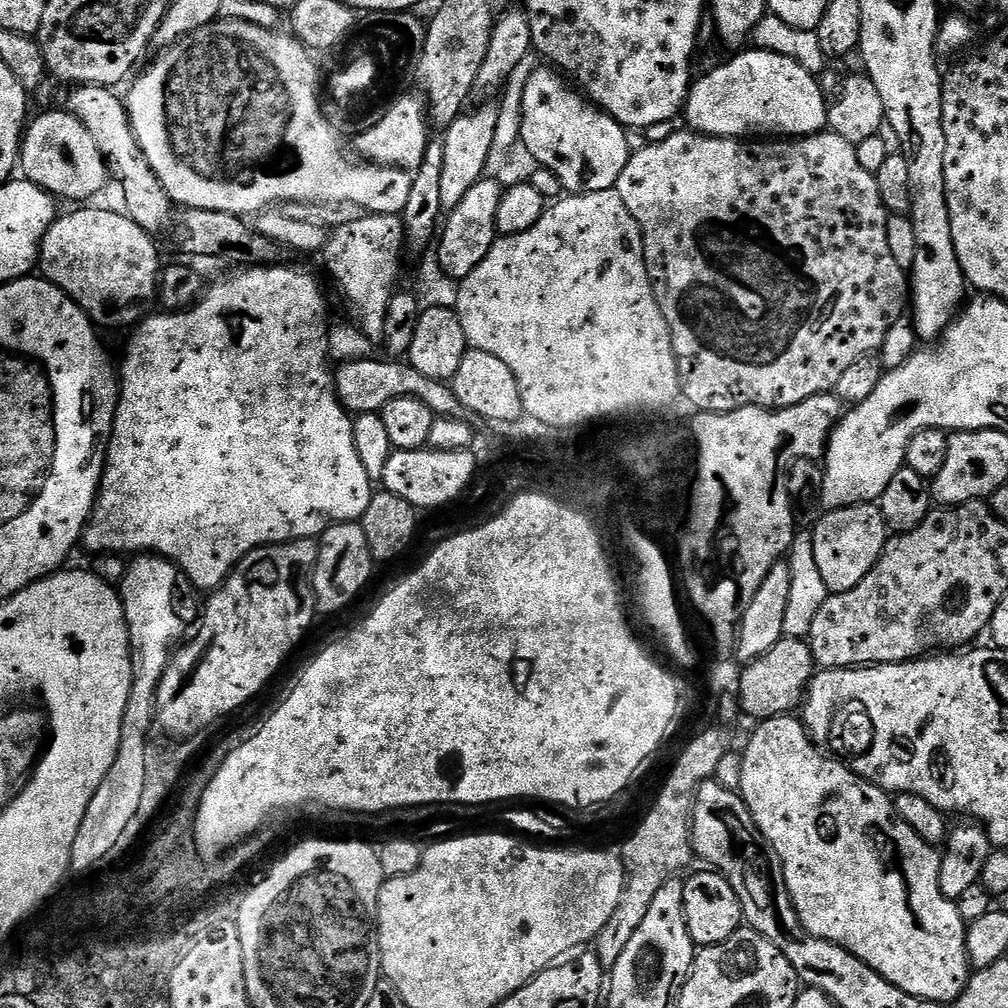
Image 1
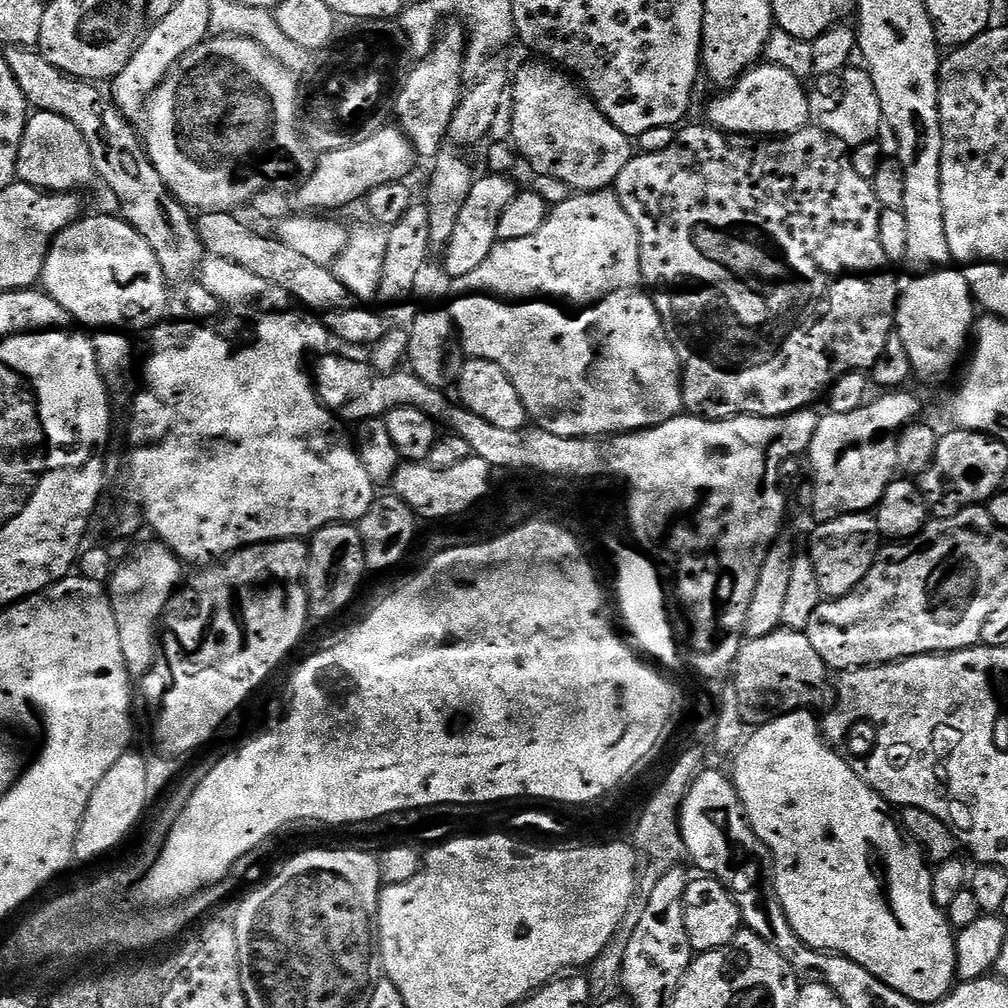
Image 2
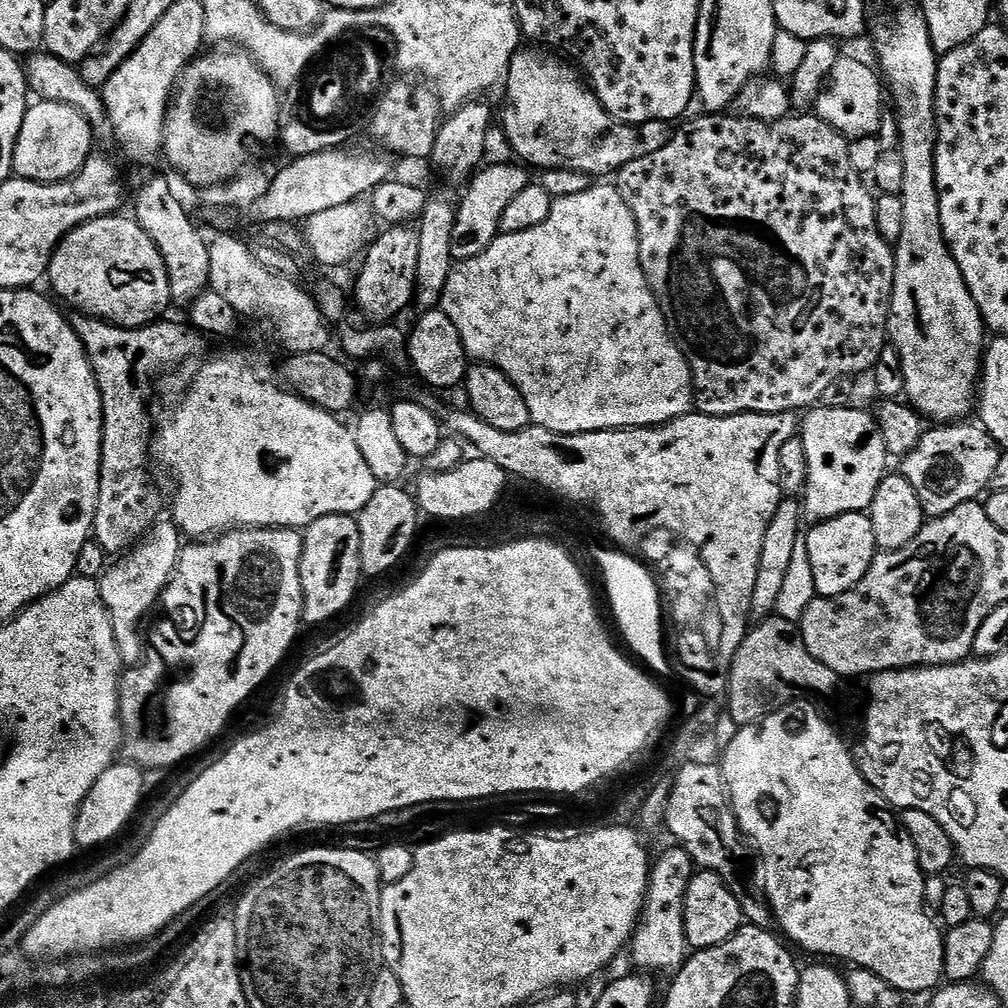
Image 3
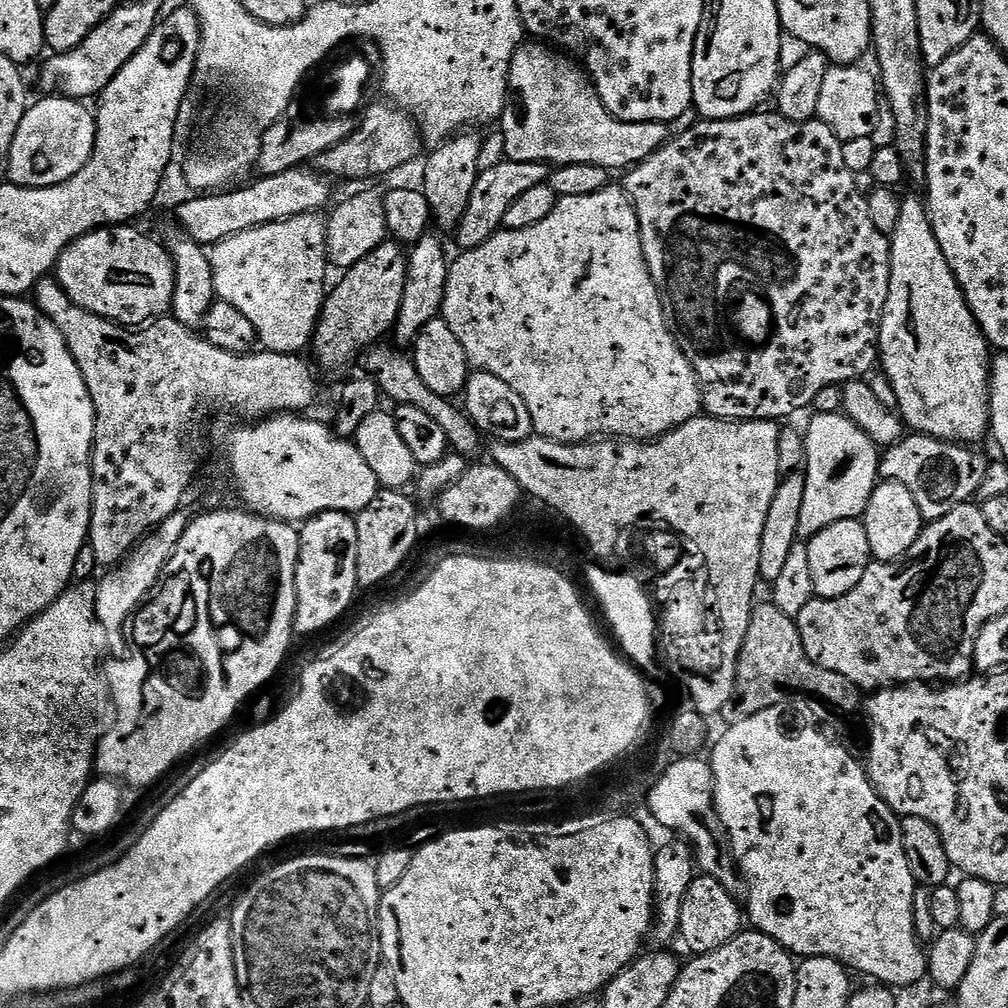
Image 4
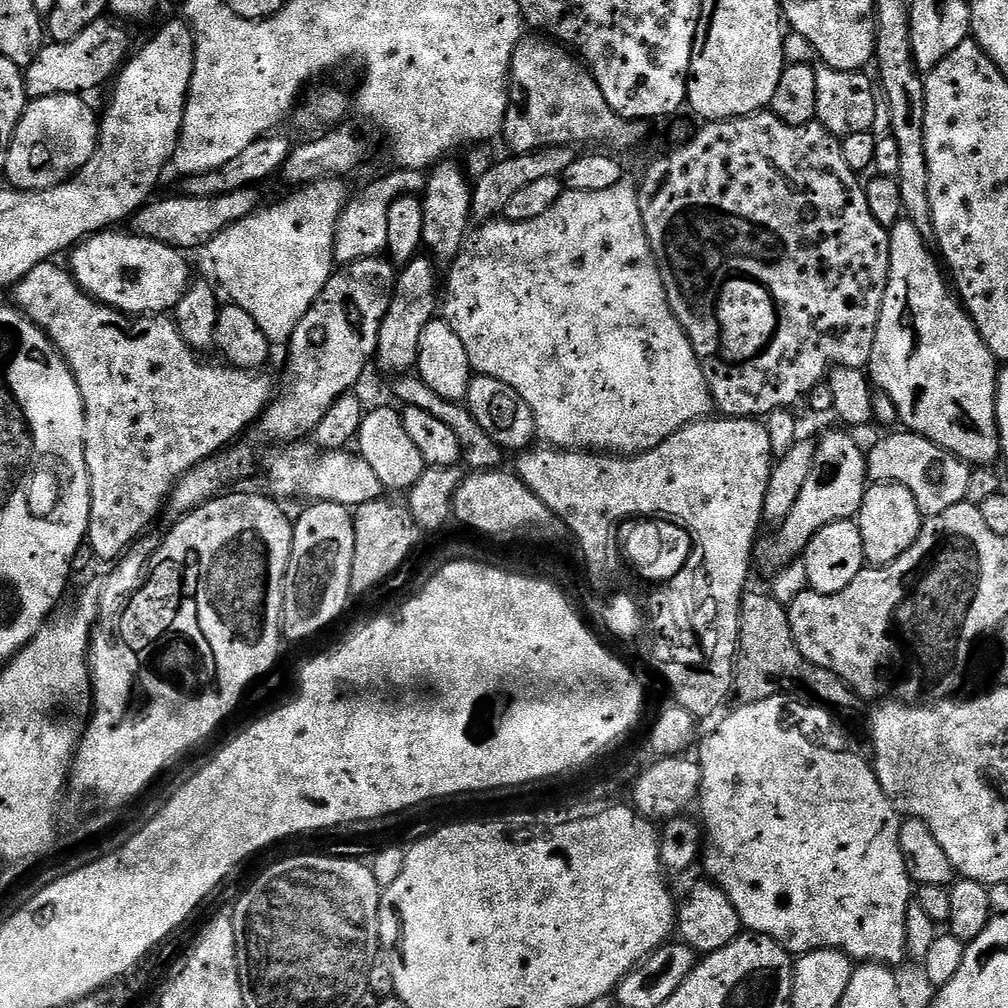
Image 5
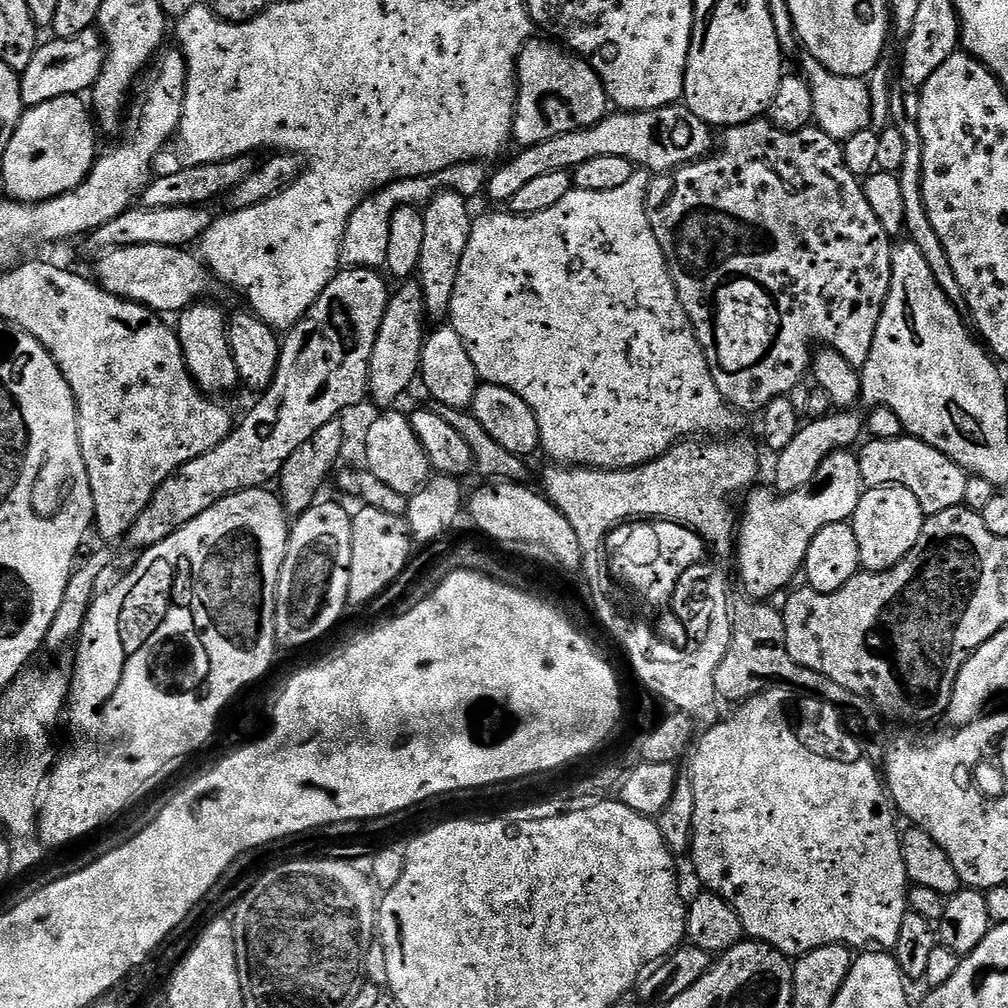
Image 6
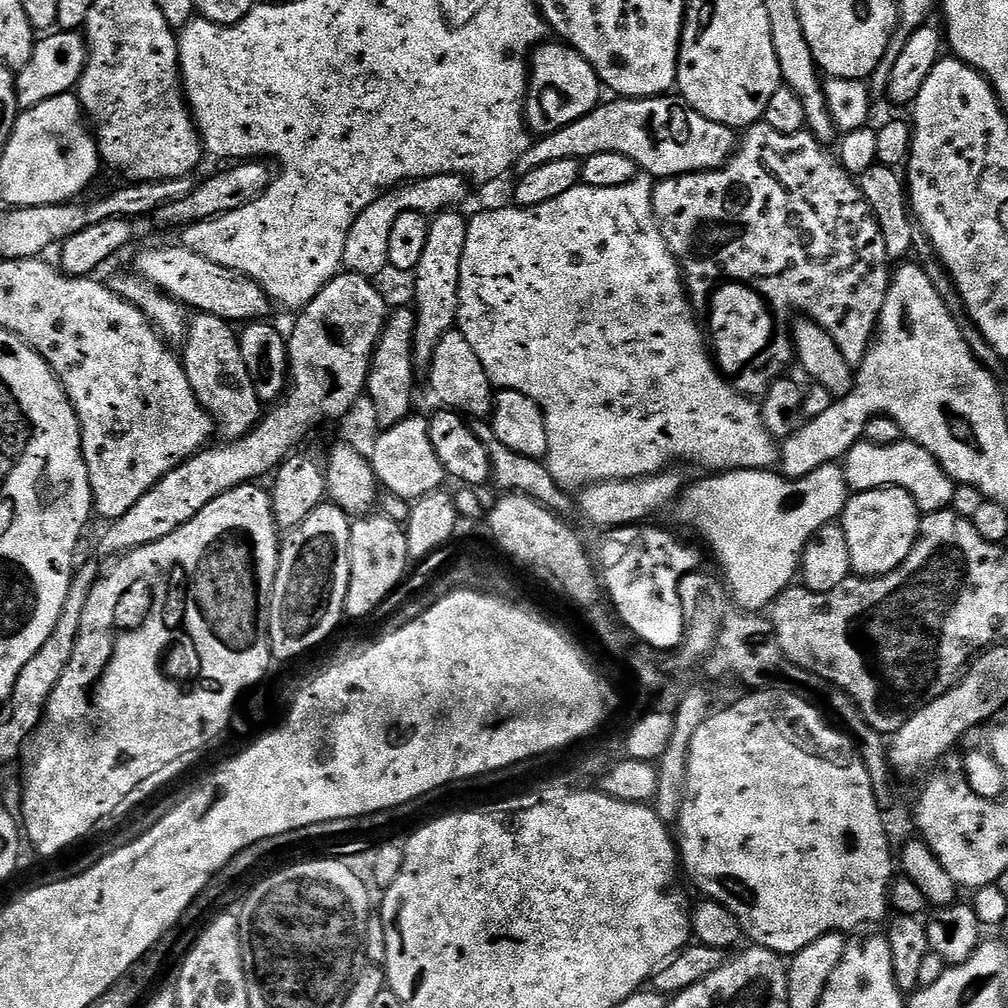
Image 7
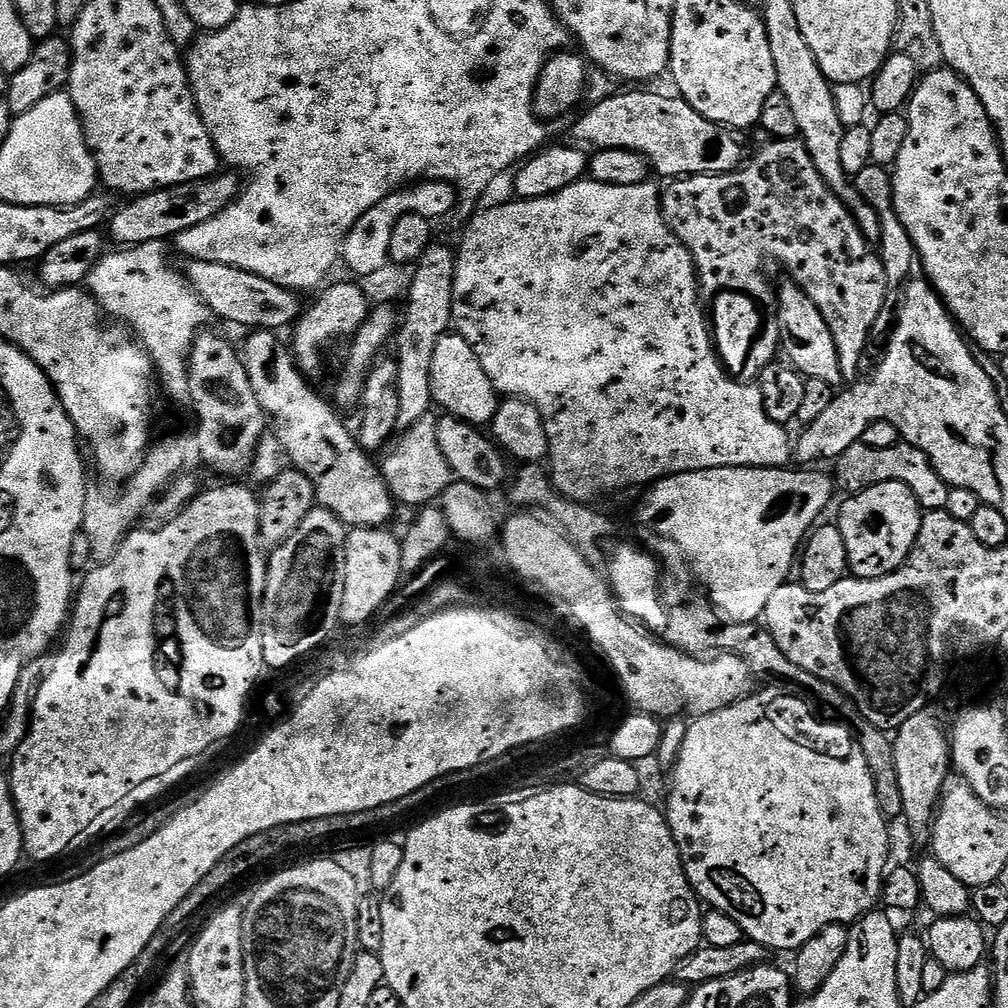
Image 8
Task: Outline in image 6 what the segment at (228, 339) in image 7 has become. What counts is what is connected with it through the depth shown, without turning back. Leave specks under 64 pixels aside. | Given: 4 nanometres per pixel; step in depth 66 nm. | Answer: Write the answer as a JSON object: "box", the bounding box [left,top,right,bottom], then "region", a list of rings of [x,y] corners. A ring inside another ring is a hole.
{"box":[174,302,240,394],"region":[[[197,302],[179,313],[174,327],[176,336],[184,351],[184,361],[190,370],[192,379],[196,381],[197,388],[205,394],[220,394],[228,392],[232,387],[240,384],[238,366],[234,366],[234,356],[228,341],[228,320],[226,312],[215,308],[212,304]]]}

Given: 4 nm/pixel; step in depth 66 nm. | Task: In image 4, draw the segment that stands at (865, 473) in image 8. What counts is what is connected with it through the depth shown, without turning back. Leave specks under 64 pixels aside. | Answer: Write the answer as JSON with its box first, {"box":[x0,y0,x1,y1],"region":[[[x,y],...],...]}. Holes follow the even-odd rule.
{"box":[880,434,989,522],"region":[[[908,434],[892,447],[883,449],[880,458],[880,476],[884,480],[893,480],[906,486],[906,490],[910,490],[910,494],[914,494],[914,502],[918,502],[925,521],[931,522],[950,514],[950,510],[954,510],[959,504],[969,503],[975,497],[978,486],[982,486],[982,478],[986,474],[989,461],[984,460],[983,454],[976,451],[980,450],[972,446],[953,444],[950,440]]]}

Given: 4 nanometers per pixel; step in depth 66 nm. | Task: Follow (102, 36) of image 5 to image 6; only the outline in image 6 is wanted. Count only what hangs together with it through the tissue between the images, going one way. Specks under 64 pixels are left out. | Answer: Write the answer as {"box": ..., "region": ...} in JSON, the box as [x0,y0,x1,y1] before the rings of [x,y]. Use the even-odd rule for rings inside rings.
{"box":[20,27,106,108],"region":[[[95,27],[82,30],[74,38],[52,38],[50,42],[41,43],[30,60],[30,66],[21,73],[20,93],[26,108],[36,107],[43,102],[53,101],[63,96],[80,96],[87,93],[96,84],[102,74],[106,49],[104,37]]]}

